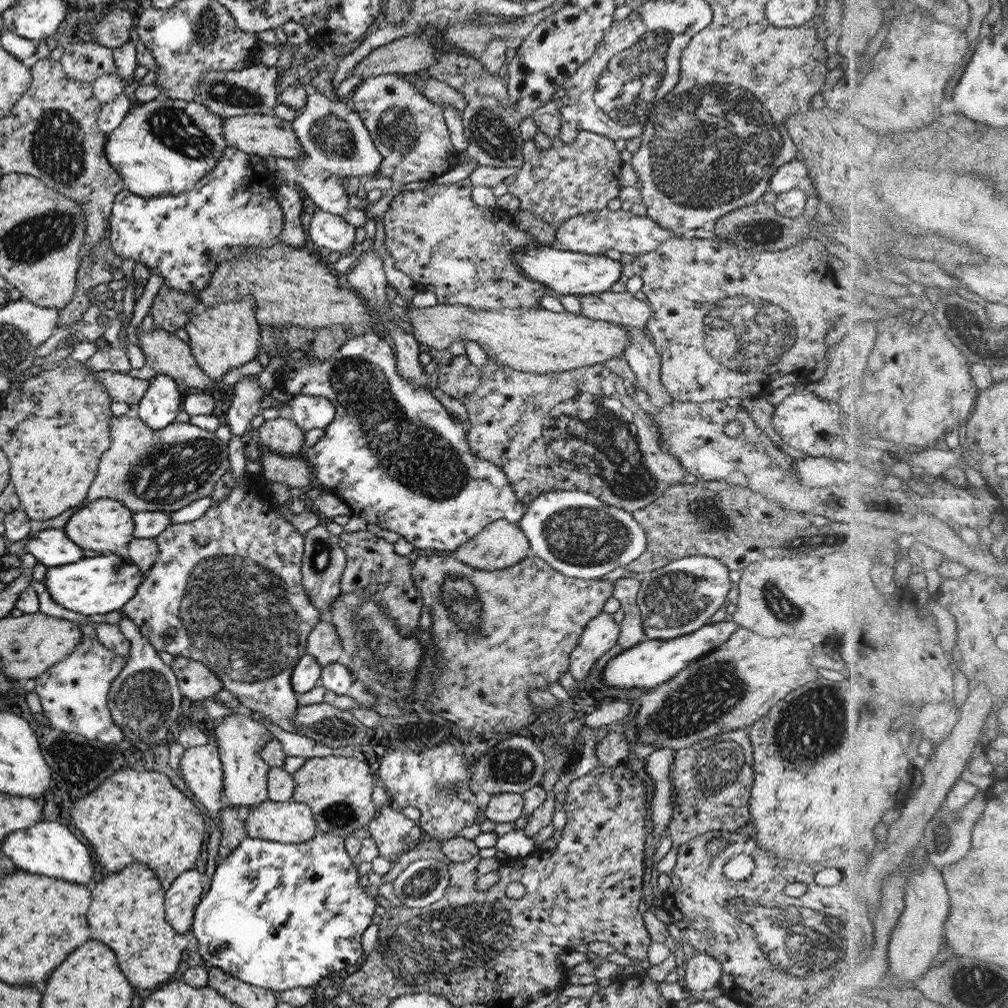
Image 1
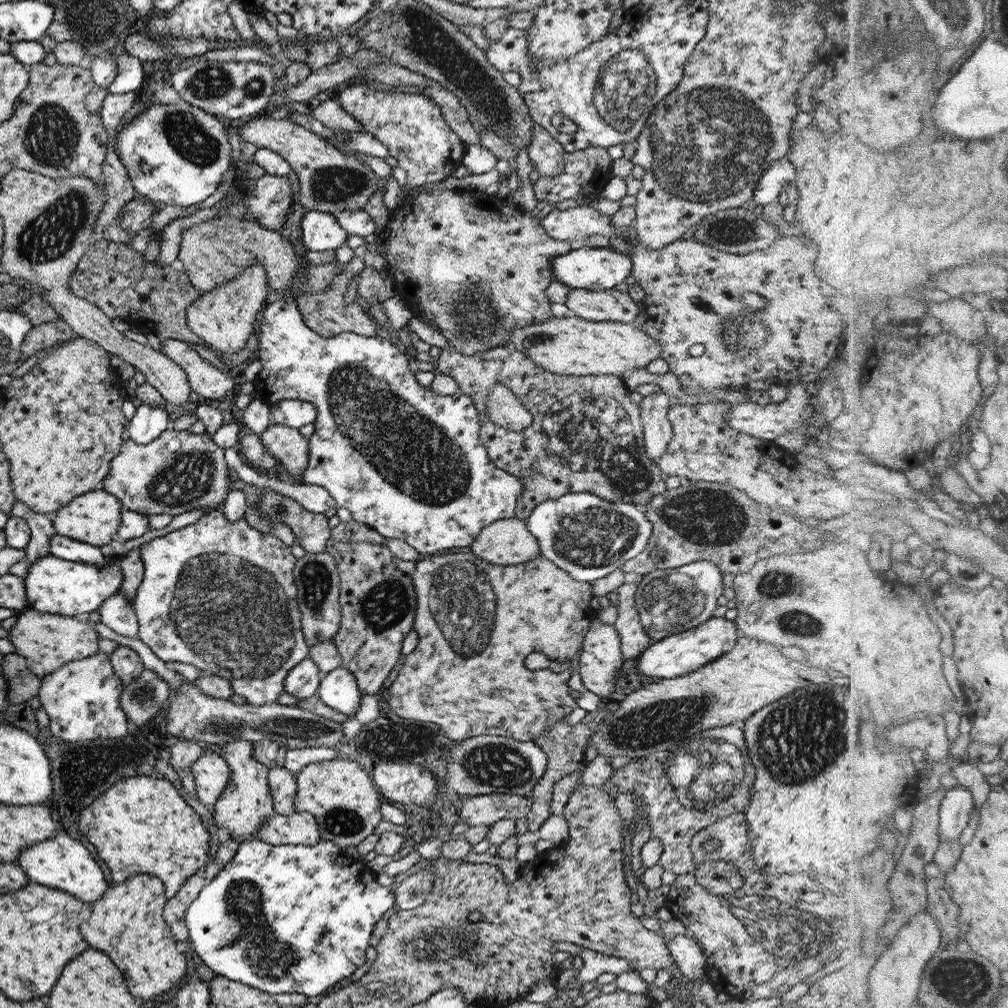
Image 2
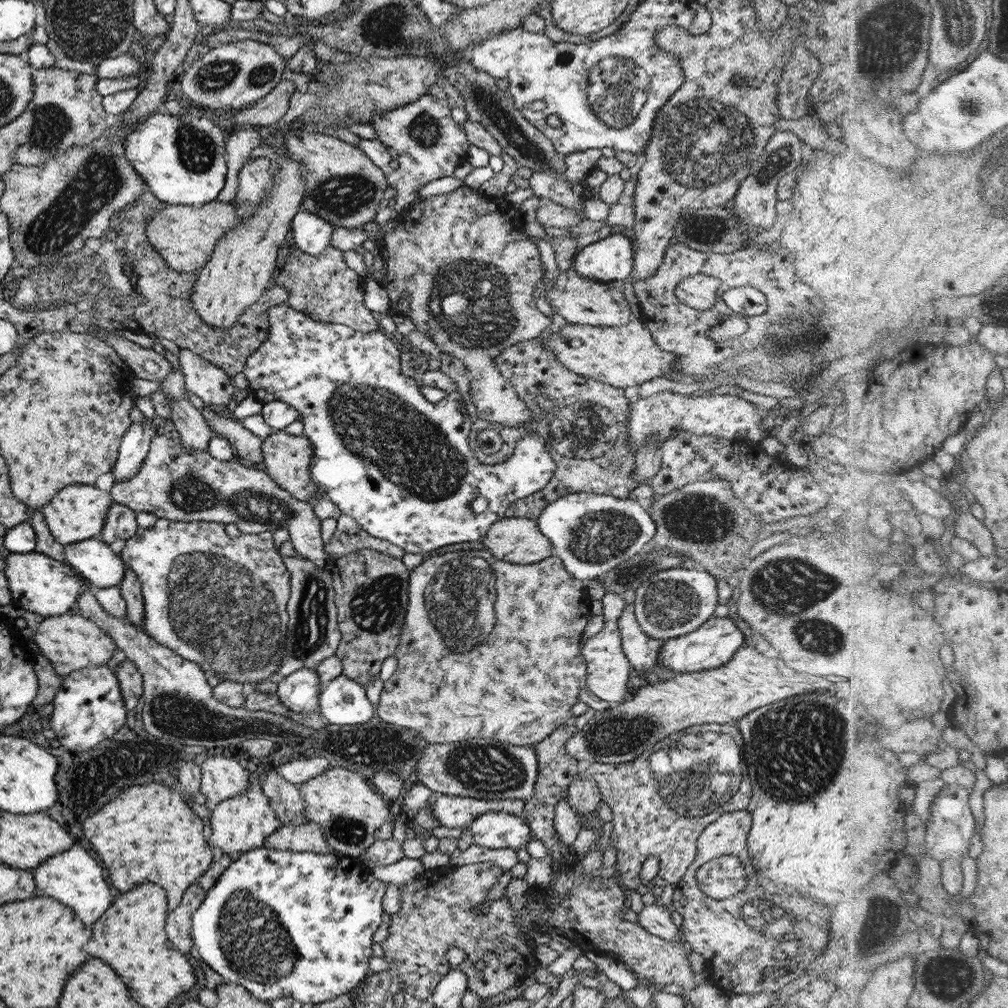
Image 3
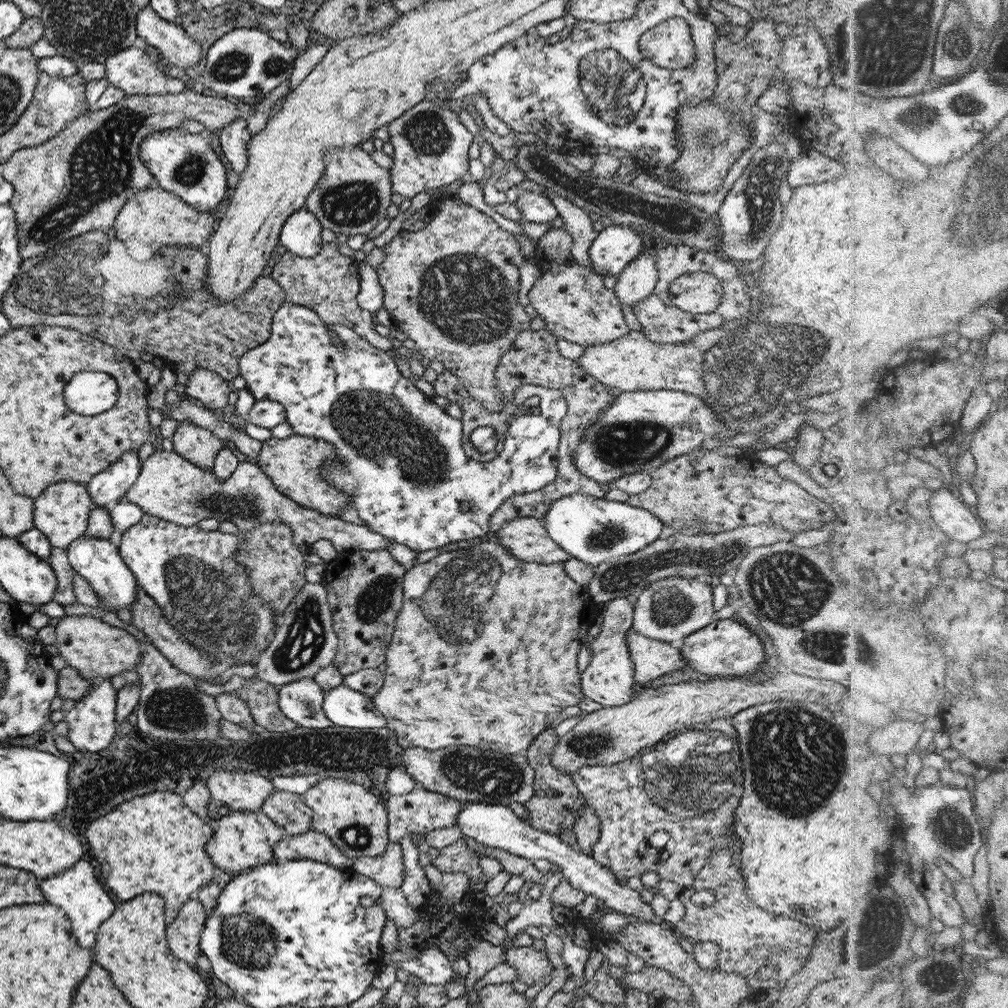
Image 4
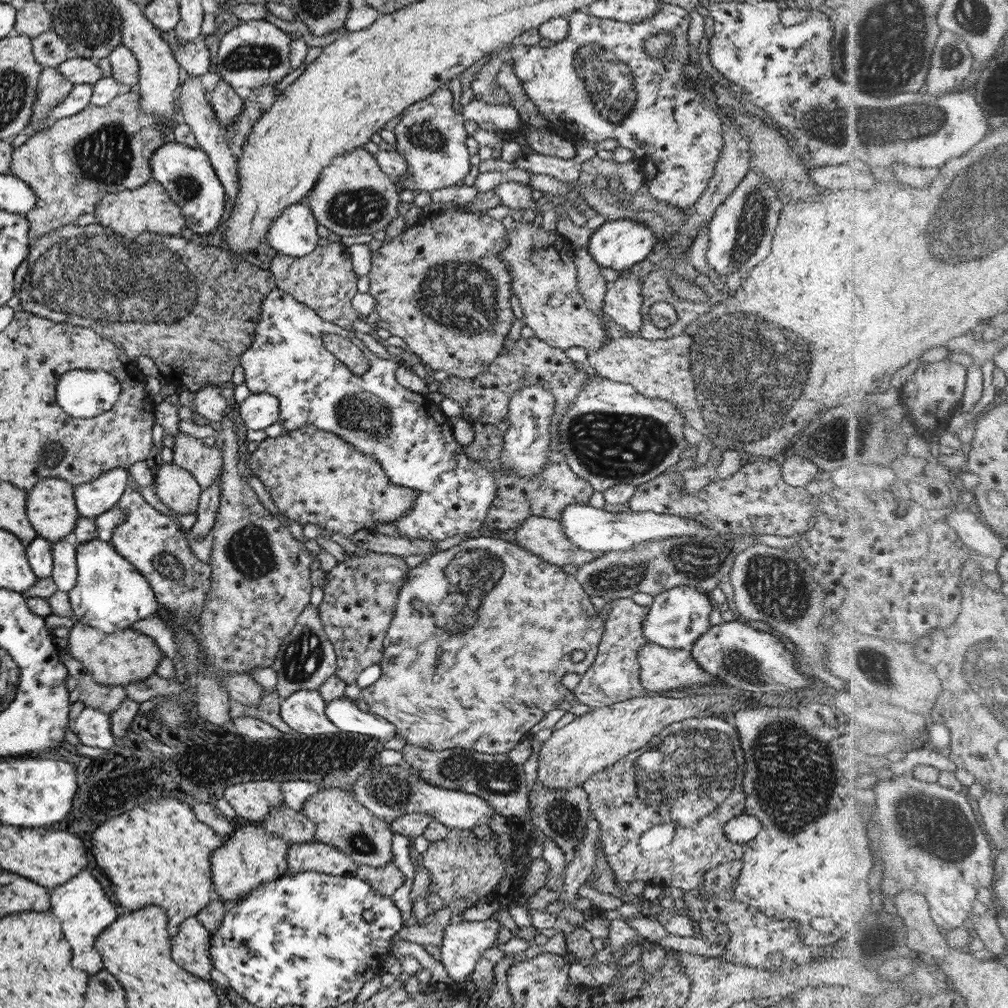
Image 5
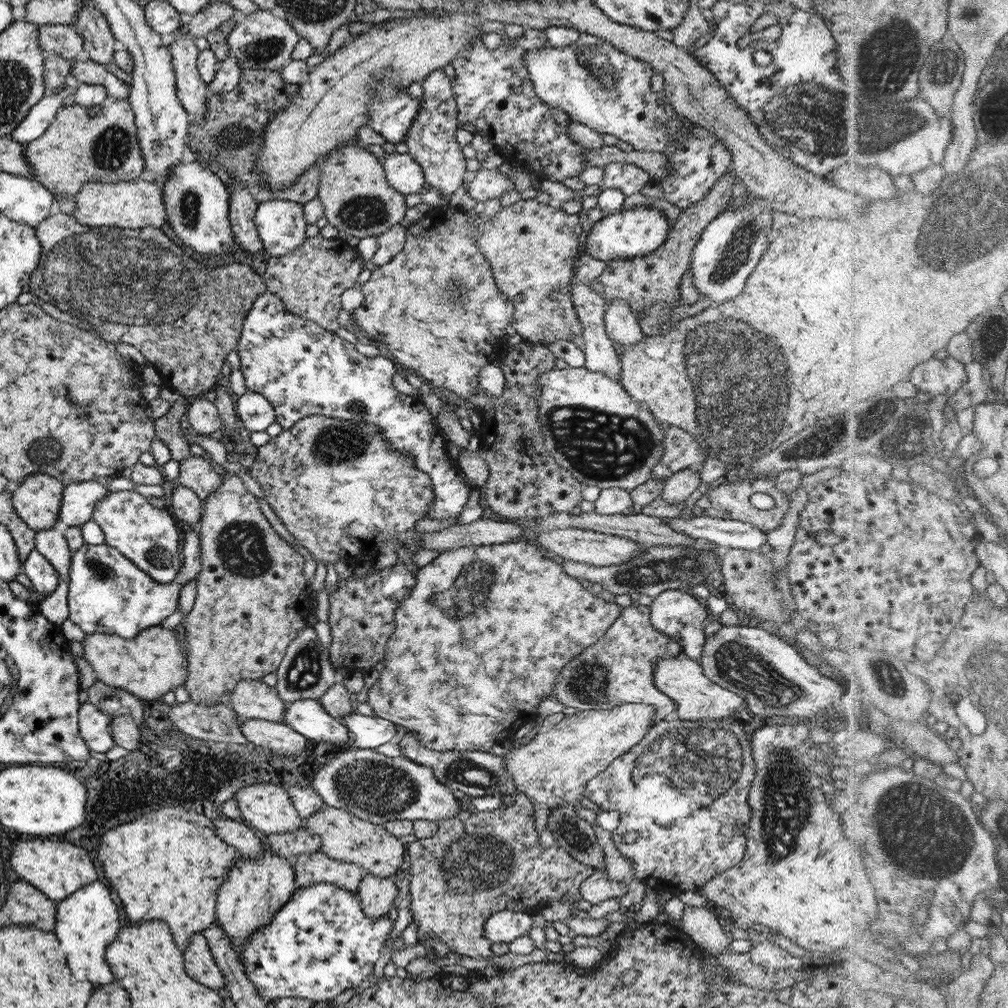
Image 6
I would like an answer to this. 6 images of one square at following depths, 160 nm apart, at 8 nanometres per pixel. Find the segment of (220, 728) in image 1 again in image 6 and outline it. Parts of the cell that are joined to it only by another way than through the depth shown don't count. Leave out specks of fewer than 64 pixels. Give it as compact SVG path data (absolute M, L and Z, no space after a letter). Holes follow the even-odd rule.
M265 849L258 859L239 859L230 866L216 892L214 915L238 956L238 948L251 938L259 927L265 926L274 912L283 906L296 887L293 882L292 861Z

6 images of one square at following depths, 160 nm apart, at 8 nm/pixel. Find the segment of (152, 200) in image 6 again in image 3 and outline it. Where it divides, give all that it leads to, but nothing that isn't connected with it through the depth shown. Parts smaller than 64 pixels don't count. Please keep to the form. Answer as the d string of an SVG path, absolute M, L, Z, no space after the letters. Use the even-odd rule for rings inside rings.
M203 203L201 206L189 206L189 205L173 205L173 204L161 204L161 209L155 211L151 215L151 219L147 221L145 225L145 240L147 244L157 252L157 256L161 258L169 265L169 268L177 270L179 272L198 272L205 266L205 263L210 259L211 253L213 253L213 247L215 243L227 233L230 228L235 228L241 219L235 216L234 206L229 203Z

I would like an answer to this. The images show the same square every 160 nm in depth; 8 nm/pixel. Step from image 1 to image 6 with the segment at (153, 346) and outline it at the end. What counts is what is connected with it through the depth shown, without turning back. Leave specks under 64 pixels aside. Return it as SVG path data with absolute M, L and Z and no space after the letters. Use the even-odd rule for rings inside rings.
M197 396L189 407L185 409L186 416L184 416L191 428L203 436L218 436L222 422L216 406L207 401L205 398Z

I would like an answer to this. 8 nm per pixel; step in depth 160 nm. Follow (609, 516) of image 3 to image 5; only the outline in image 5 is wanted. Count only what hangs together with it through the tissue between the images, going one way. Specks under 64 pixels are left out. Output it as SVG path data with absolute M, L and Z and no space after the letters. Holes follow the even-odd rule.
M568 504L561 511L560 522L563 534L568 541L581 550L591 552L617 552L629 550L642 542L654 542L672 536L705 536L708 534L706 526L695 522L690 518L679 518L678 516L657 514L651 511L631 512L607 512L602 508L593 508L588 504Z

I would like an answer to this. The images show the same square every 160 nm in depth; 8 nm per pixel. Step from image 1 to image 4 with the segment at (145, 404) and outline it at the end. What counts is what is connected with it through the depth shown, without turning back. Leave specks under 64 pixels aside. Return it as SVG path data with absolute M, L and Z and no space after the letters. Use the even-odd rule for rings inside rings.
M125 452L85 484L92 506L108 508L119 502L140 473L137 456L136 452Z

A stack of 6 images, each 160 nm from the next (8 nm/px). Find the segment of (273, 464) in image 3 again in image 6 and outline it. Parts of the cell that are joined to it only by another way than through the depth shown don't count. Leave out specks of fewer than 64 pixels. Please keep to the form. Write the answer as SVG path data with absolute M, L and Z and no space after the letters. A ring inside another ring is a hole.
M319 414L303 417L288 429L282 429L277 436L271 437L265 445L257 447L255 459L248 468L248 472L250 476L257 481L257 484L259 484L264 494L265 502L282 524L285 525L287 532L298 541L299 546L306 548L311 555L315 557L315 562L317 562L317 564L322 563L329 565L330 562L335 563L337 561L342 561L343 558L353 563L371 561L379 550L381 550L381 542L389 540L391 537L399 542L398 545L395 545L395 550L397 551L399 548L407 550L410 558L415 552L421 550L421 548L416 548L421 533L409 531L409 529L413 528L417 520L421 520L423 517L428 518L425 514L434 497L431 481L428 478L428 474L417 470L415 463L413 463L412 458L408 456L408 454L389 449L386 438L384 438L380 430L372 424L367 424L366 422L351 422L350 420L338 420L337 418L329 418L328 416L321 416Z

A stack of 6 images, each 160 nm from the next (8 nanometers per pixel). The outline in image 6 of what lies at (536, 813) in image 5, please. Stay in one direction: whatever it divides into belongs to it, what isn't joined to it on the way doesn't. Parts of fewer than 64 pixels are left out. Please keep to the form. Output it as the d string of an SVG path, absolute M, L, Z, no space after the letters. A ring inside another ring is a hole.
M565 804L548 810L546 827L551 831L555 844L577 862L605 871L601 846L594 830L576 813L573 805Z

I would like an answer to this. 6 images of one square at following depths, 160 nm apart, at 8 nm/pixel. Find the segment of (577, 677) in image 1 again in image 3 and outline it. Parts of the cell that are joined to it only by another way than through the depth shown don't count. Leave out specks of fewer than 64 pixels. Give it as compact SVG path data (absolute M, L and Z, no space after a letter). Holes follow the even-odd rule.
M605 592L600 601L603 628L583 643L583 646L580 647L580 655L586 666L585 688L598 699L612 705L623 702L623 698L628 695L626 685L631 669L621 651L620 634L616 623L626 603L621 596L612 592Z

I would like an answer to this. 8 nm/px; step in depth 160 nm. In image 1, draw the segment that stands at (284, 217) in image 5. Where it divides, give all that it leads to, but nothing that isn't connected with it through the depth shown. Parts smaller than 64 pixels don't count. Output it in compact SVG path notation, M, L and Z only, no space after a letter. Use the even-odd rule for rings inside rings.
M317 209L310 218L307 234L312 251L326 248L331 253L342 253L353 243L355 228L341 216Z

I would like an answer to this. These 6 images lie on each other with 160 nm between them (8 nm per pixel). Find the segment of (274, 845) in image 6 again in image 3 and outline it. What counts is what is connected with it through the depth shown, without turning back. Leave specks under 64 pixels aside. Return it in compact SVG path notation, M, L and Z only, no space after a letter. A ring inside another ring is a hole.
M267 771L260 779L260 790L269 801L269 806L274 810L274 815L281 824L302 825L307 822L303 818L304 802L299 795L297 786L289 784L277 771Z

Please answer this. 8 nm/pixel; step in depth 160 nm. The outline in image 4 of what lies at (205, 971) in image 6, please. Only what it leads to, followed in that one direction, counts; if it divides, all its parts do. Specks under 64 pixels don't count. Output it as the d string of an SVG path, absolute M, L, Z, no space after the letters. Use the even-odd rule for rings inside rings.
M196 899L183 902L179 914L166 925L165 941L171 954L195 969L195 957L201 954L199 933L203 928L206 910Z

